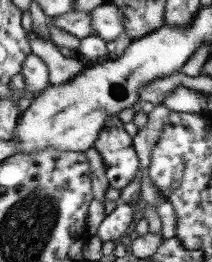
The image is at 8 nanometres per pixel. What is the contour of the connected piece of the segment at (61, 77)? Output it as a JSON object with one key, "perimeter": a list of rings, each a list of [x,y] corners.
{"perimeter":[[[31,30],[28,39],[32,44],[33,54],[40,56],[49,67],[50,84],[61,86],[76,78],[86,70],[87,60],[81,60],[75,54],[66,58],[59,52],[59,48],[51,40],[45,41],[39,38]]]}

